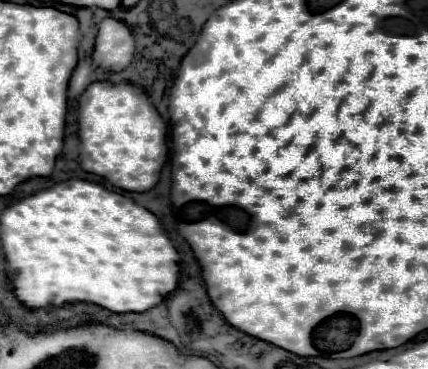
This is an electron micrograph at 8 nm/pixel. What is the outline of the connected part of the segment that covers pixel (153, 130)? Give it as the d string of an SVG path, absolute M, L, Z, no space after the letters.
M91 83L79 99L81 167L125 191L149 191L165 163L165 123L143 87L133 83Z

